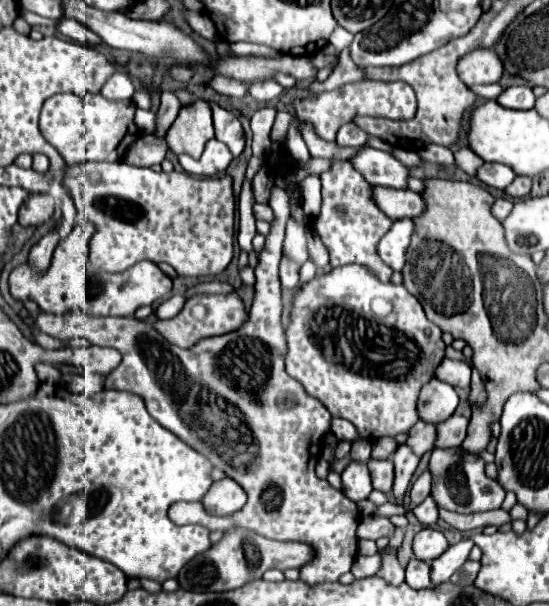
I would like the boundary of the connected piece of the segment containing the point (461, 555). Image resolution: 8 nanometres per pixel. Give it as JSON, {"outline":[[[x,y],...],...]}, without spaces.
{"outline":[[[462,539],[456,545],[450,545],[440,557],[436,557],[430,565],[430,577],[432,577],[432,587],[444,583],[450,579],[452,573],[456,573],[464,561],[468,559],[470,549],[474,547],[472,539]]]}

